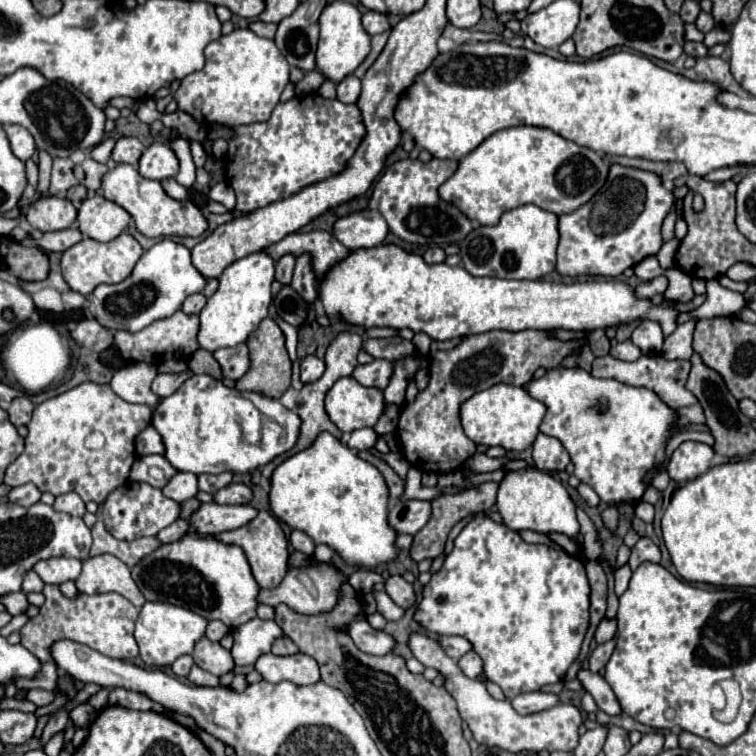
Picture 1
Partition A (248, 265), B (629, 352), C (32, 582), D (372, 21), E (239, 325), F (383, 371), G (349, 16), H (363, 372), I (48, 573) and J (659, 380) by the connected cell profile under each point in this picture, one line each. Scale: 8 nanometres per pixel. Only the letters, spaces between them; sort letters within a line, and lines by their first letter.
A E
B
C
D
F H
G
I
J

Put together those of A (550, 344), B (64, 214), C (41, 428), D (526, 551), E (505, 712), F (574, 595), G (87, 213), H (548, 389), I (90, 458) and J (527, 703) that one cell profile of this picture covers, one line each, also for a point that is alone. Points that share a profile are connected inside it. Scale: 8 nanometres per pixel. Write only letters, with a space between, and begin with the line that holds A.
A
B
C I
D F
E
G
H
J

